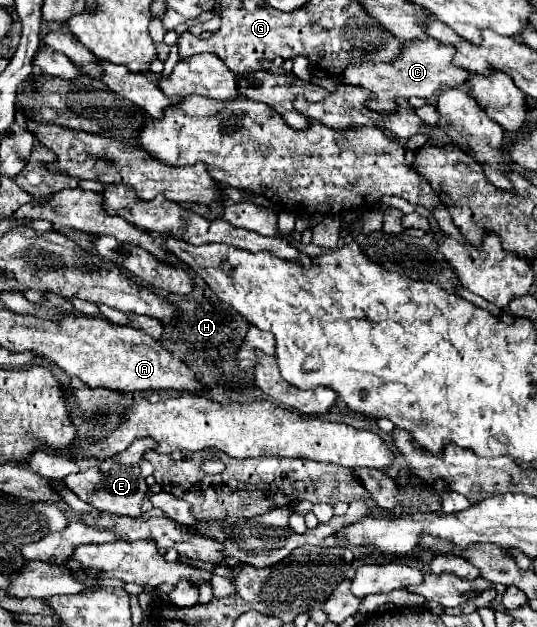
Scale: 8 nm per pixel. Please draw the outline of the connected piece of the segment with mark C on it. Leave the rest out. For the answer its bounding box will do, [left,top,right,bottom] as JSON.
[338,38,472,112]

